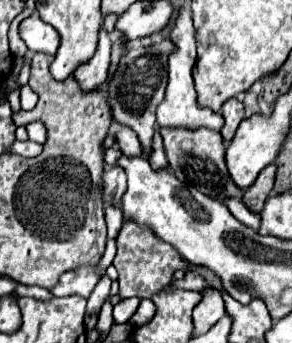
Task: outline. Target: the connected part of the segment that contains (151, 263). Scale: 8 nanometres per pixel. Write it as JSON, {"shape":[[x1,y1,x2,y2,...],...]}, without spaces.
{"shape":[[126,224,118,238,116,238,116,258,114,258,114,266,118,270,118,282,120,282,120,296,122,298,132,298,132,296,140,296,140,298,152,298,154,294,158,294,164,286,168,286,174,280,174,272,176,270,186,270,192,268,194,272,198,272,198,276,206,278,208,284,212,284,214,288,222,288,222,280,218,280,214,276,214,272,210,272,208,268,200,268,190,264,188,260,184,260,170,244,160,242,156,236,152,236,152,232,138,228,136,224]]}

